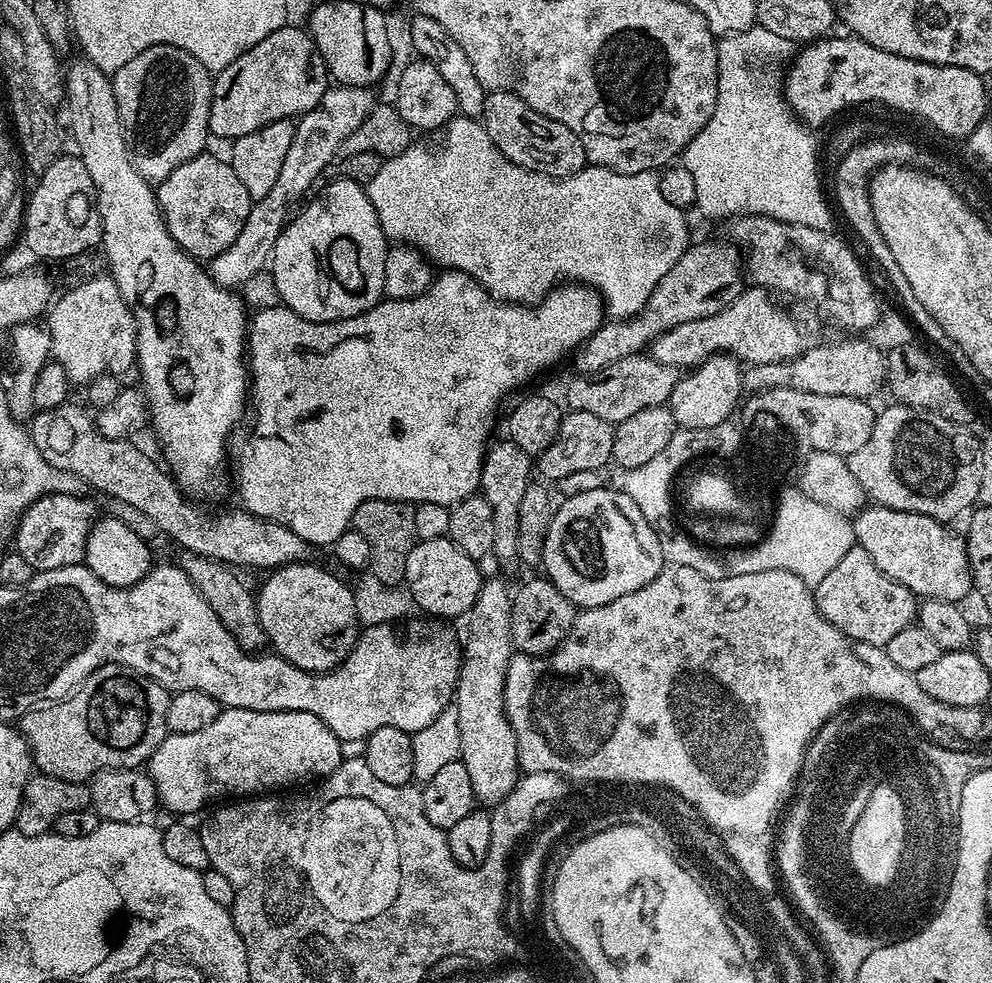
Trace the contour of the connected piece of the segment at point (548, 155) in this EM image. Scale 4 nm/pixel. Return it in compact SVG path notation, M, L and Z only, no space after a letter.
M488 92L484 98L482 123L501 156L528 172L540 172L553 178L571 178L583 172L589 163L580 137L562 126L562 122L546 118L546 114L538 114L538 110L522 102L522 98L513 92Z

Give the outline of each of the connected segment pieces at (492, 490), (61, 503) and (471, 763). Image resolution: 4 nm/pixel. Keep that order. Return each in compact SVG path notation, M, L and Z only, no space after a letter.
M509 440L493 443L485 453L484 464L480 471L480 490L494 510L494 546L493 557L508 564L517 559L518 546L518 512L522 497L530 483L531 457L527 456L517 444Z
M54 492L41 496L29 508L24 509L16 528L15 551L30 562L36 572L49 572L81 563L88 529L93 523L92 508L81 497L67 492Z
M485 579L474 606L466 614L468 637L462 640L463 661L454 693L458 726L461 730L460 756L470 773L477 801L495 806L512 793L522 775L516 735L504 713L506 670L514 655L512 646L513 593L500 580Z

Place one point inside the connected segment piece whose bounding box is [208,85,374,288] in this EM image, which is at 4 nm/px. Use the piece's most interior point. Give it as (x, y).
(341, 111)

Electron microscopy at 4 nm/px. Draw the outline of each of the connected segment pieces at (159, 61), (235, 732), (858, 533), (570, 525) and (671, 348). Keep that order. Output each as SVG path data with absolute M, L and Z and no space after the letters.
M169 44L150 46L130 58L111 81L132 164L145 180L170 178L182 162L190 162L207 149L213 77L198 58Z
M224 708L219 714L218 718L214 718L214 722L210 722L210 726L202 726L202 730L194 730L194 734L182 734L181 736L177 736L175 734L169 734L164 737L164 741L161 742L161 744L154 750L153 754L149 759L146 761L146 771L148 775L151 777L151 780L154 782L154 786L156 787L156 795L158 797L159 803L161 805L164 804L166 807L169 808L172 812L196 812L199 810L199 808L204 808L207 806L208 803L211 802L211 800L220 800L223 801L225 798L223 796L228 796L231 793L236 794L239 792L239 797L247 797L249 794L260 794L263 793L265 790L276 790L279 788L276 788L279 786L279 784L288 784L291 782L291 780L300 780L303 778L303 776L308 776L313 772L314 775L316 775L316 778L323 778L326 776L329 776L331 772L333 772L337 766L339 766L341 762L341 755L340 755L340 746L341 741L333 734L333 732L330 731L327 726L325 726L322 721L319 720L314 714L310 714L309 712L259 712L258 710L250 710L249 708Z
M879 506L865 507L854 516L855 543L864 548L866 554L870 554L870 558L874 558L878 570L885 572L891 580L909 588L917 597L960 602L963 601L963 596L968 591L971 593L974 588L970 553L965 541L961 537L959 540L948 528L951 527L929 516L913 512L896 512L893 508Z
M609 486L590 490L590 494L569 496L564 505L557 507L552 513L550 530L544 539L544 558L542 568L545 568L547 579L581 609L597 608L603 604L614 602L614 598L622 598L622 594L630 594L651 580L666 567L664 546L660 542L660 534L652 527L642 510L634 502L627 491L615 492L615 487Z
M741 294L722 311L694 318L694 322L682 322L682 326L674 326L657 336L650 344L650 356L680 370L686 364L695 366L717 354L731 354L748 364L765 364L779 361L778 357L772 356L772 346L777 340L775 310L756 296Z

